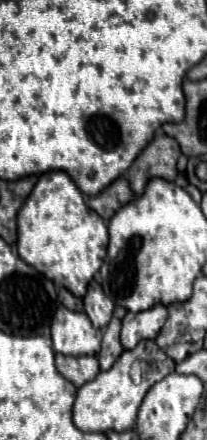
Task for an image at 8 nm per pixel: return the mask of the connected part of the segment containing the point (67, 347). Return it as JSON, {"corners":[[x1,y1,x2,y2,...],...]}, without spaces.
{"corners":[[59,307,51,323,53,349,63,355,97,355,101,349,101,331,91,327,85,313]]}

